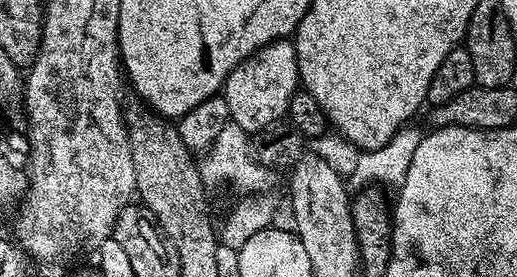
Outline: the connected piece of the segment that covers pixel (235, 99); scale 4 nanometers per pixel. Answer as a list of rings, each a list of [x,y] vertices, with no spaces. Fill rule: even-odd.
[[[287,38],[266,44],[234,67],[223,84],[222,95],[231,123],[240,126],[248,134],[257,134],[273,127],[274,122],[289,113],[291,96],[299,86],[297,45]]]

